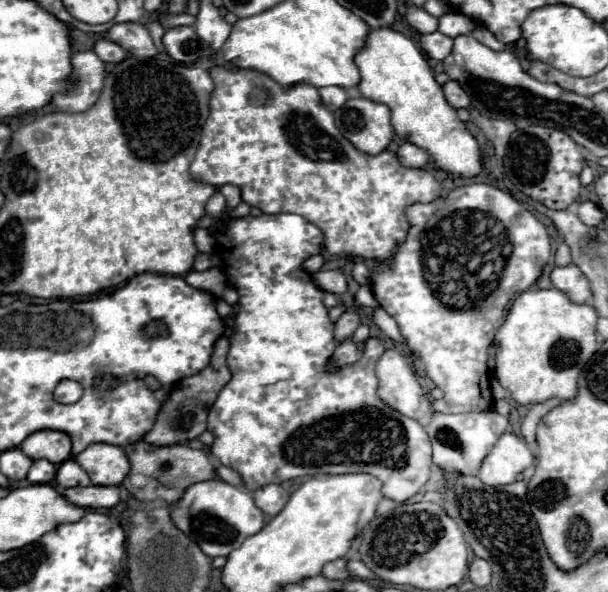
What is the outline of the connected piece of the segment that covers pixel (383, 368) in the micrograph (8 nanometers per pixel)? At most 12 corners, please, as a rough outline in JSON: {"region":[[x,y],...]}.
{"region":[[406,359],[376,363],[378,397],[426,427],[432,403]]}

